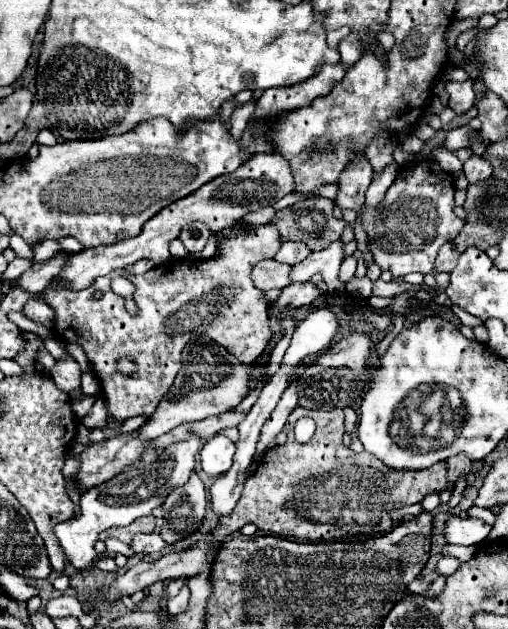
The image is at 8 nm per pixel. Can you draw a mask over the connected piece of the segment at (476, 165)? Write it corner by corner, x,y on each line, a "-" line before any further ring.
473,155
465,165
463,165
463,173
467,177
469,183
483,183
489,175
491,175
491,165
483,159

